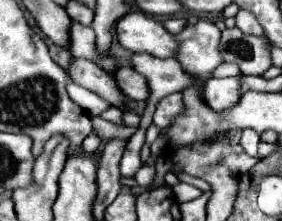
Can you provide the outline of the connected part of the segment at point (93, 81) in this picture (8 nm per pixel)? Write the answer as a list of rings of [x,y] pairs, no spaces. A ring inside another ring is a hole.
[[[70,58],[70,66],[68,66],[66,72],[76,84],[100,94],[112,106],[122,106],[124,104],[124,94],[118,90],[114,78],[110,74],[106,74],[104,70],[100,70],[92,60]]]

